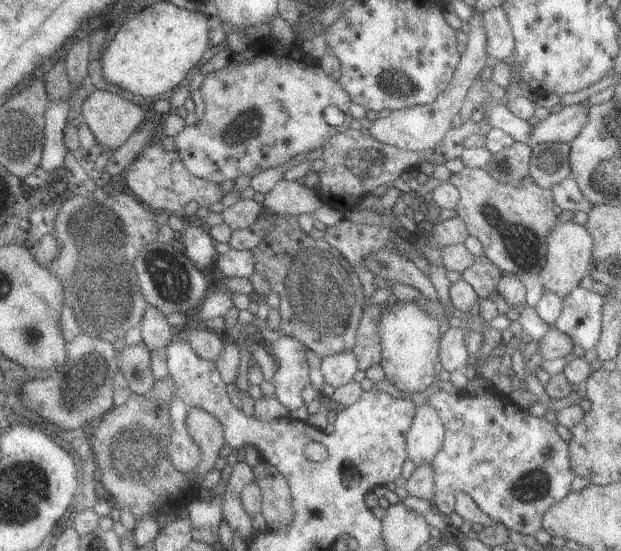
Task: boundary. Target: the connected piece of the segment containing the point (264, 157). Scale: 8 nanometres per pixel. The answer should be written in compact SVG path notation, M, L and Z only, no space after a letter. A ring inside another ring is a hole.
M274 46L262 53L246 50L231 54L226 65L206 74L198 88L204 102L202 117L173 136L174 151L179 153L186 171L218 185L223 181L234 181L240 175L250 178L264 169L282 165L298 153L323 146L332 135L348 128L352 119L348 112L351 103L348 94L337 81L332 81L322 72L308 51L306 57L308 60L303 62L302 53L290 57L290 53L282 53L282 49ZM328 105L335 105L345 115L340 125L329 126L324 122L322 111Z

